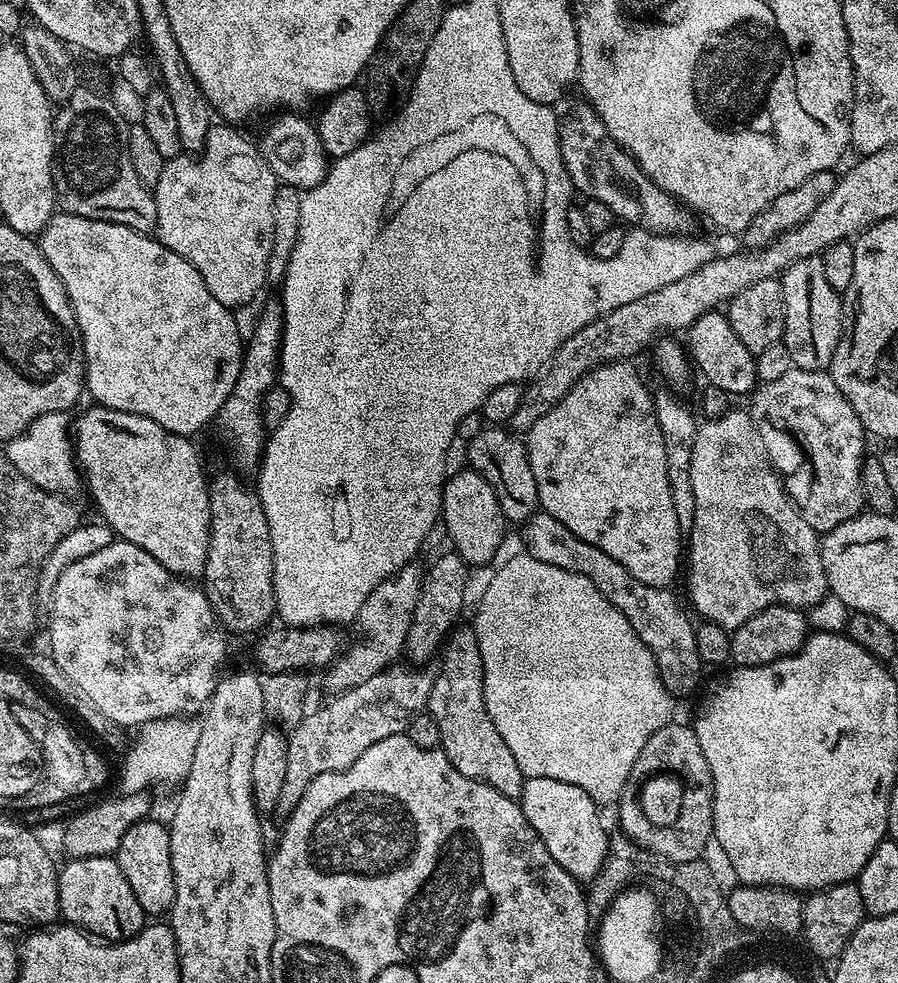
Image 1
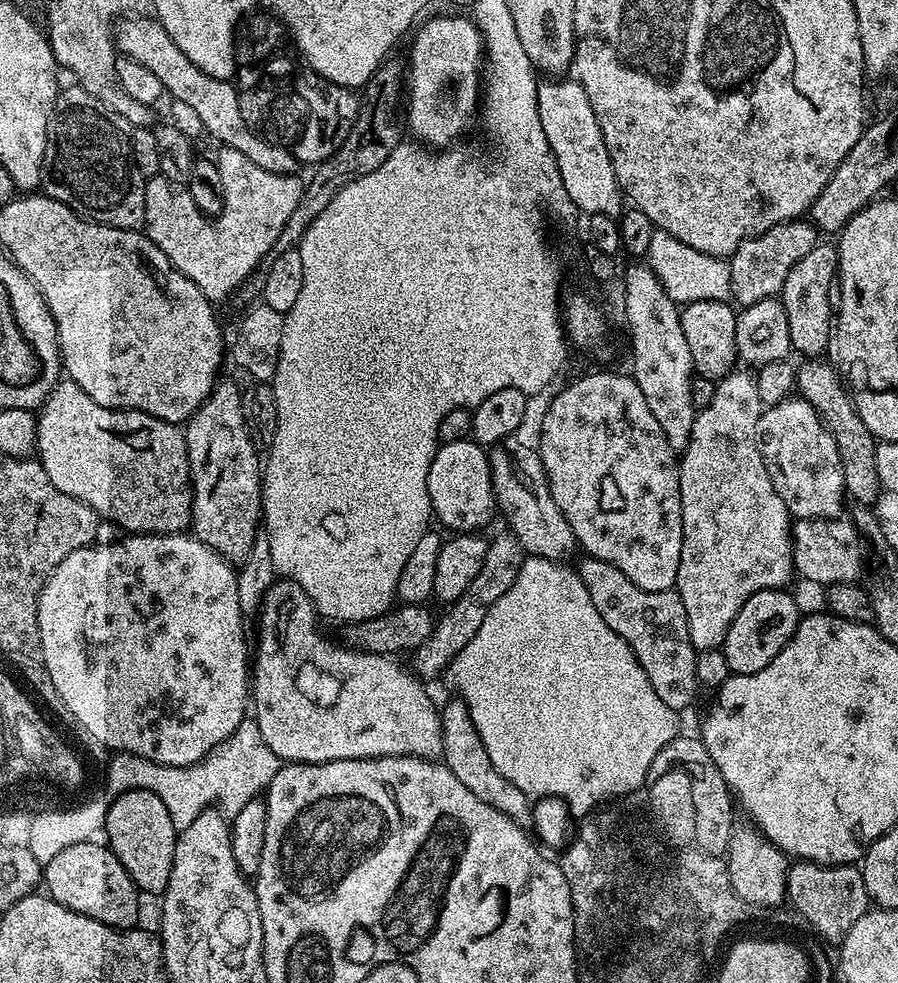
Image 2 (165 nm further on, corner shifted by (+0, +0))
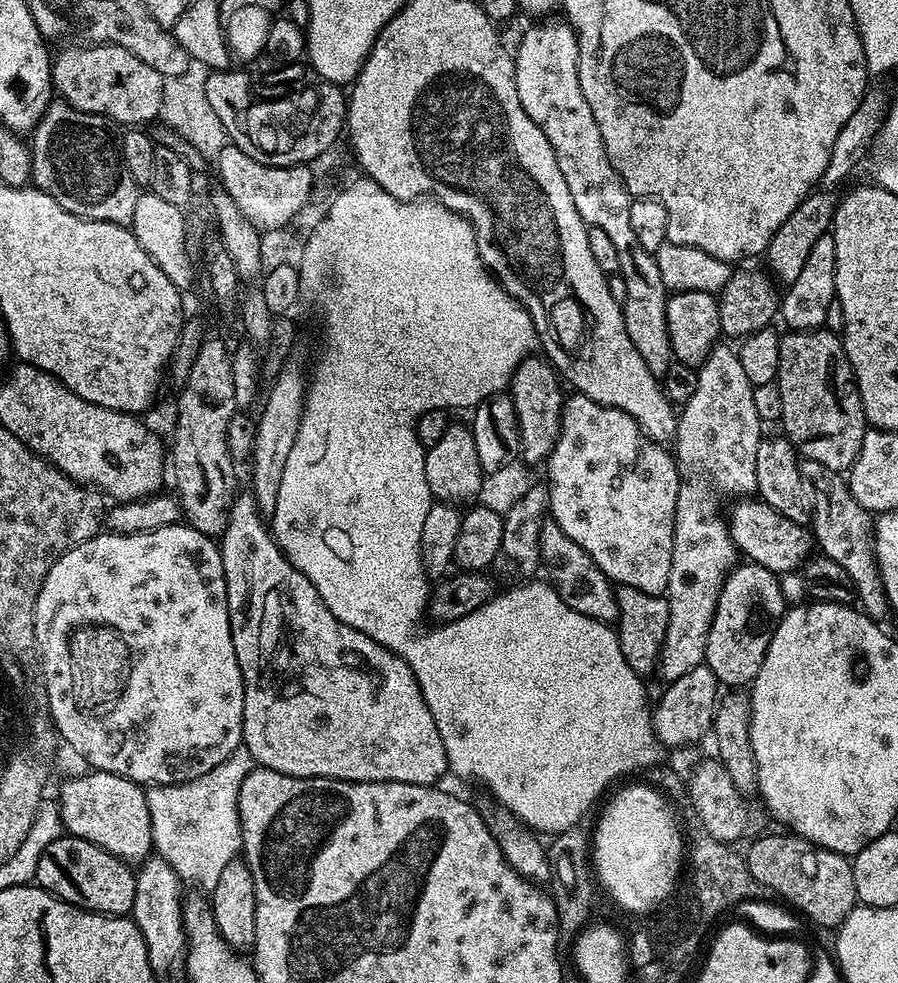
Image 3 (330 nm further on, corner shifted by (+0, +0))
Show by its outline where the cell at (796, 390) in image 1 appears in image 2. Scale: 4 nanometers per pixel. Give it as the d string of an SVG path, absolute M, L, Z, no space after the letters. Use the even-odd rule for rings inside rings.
M789 398L767 405L761 411L756 432L768 473L796 520L831 520L843 513L846 493L838 448L810 402Z

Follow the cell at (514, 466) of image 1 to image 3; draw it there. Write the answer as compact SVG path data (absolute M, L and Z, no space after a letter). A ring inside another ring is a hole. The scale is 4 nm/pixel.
M554 522L545 523L540 535L540 558L546 572L548 568L547 579L570 610L578 610L578 614L586 614L586 618L594 618L603 624L615 625L619 621L616 588L612 581L598 570L598 562L594 562L594 558L590 558L590 554L586 554L586 550Z

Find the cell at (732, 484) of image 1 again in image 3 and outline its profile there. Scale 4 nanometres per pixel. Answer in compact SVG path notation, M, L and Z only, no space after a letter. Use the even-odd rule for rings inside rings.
M728 342L717 343L712 353L706 358L706 362L701 364L698 369L698 391L695 392L694 398L690 398L688 404L683 405L682 411L678 416L676 425L676 434L674 437L674 455L678 461L679 467L682 469L683 480L678 494L678 502L676 503L676 525L674 526L674 554L670 558L670 582L666 599L668 601L668 609L670 610L670 622L666 626L666 638L664 639L664 648L660 651L660 663L658 665L658 676L664 679L664 682L671 682L682 678L682 674L690 674L690 670L694 670L698 665L704 663L704 655L706 654L706 638L710 634L710 626L712 619L716 613L716 603L720 597L720 591L724 585L724 579L728 577L729 572L736 567L738 563L738 545L732 540L732 535L728 532L729 522L716 509L716 500L712 497L712 484L720 492L725 492L728 496L736 496L732 498L748 498L756 492L756 483L758 482L758 446L762 439L760 427L762 421L758 414L757 407L754 406L754 394L752 393L753 384L750 378L746 376L745 370L742 368L740 361L740 353L735 347L724 344Z

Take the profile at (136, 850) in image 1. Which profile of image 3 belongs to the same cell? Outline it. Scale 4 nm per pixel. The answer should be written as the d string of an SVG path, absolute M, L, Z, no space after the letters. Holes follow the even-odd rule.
M88 770L85 776L76 776L61 786L58 807L63 831L67 835L77 836L86 842L94 842L99 848L114 854L120 860L140 862L153 851L152 822L148 809L148 797L145 789L134 783L133 780L127 780L124 776L115 776L113 772Z

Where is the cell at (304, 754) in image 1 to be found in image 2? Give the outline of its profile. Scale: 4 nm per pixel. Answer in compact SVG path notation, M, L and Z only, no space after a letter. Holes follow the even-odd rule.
M503 535L491 537L488 540L486 562L482 562L482 570L478 570L478 574L474 574L474 582L470 582L470 586L466 586L466 590L453 604L449 604L443 609L444 613L439 613L430 638L426 638L426 642L422 642L422 646L414 649L414 656L416 656L414 672L421 681L429 682L428 680L442 675L443 672L445 675L451 669L453 660L466 646L466 642L470 642L470 638L474 638L474 634L478 634L478 626L482 626L490 606L494 606L494 602L498 602L498 598L502 598L502 594L506 594L506 590L510 590L510 586L514 586L514 578L518 578L518 570L524 565L526 553L515 536Z

